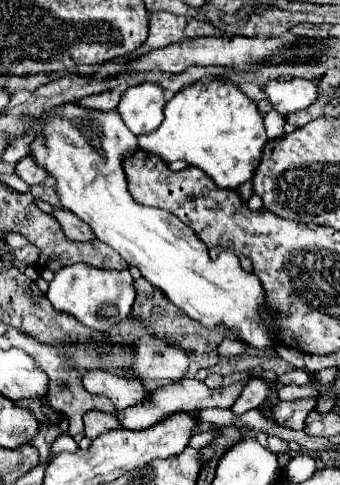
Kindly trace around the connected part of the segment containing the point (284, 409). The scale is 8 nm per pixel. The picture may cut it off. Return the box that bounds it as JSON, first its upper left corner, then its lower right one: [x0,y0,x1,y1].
[270,398,318,430]

